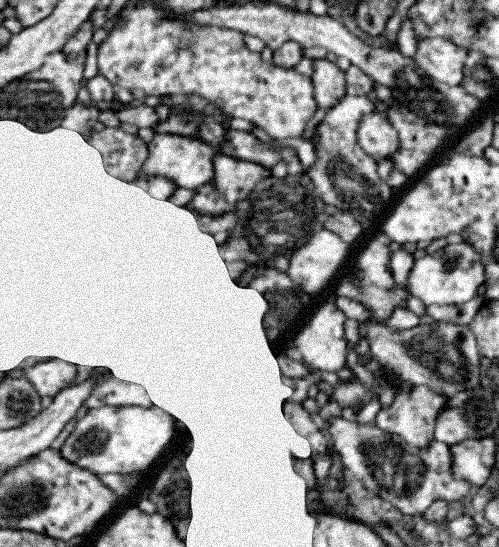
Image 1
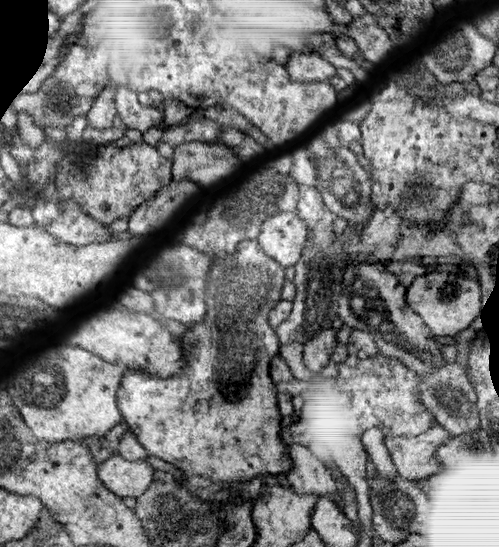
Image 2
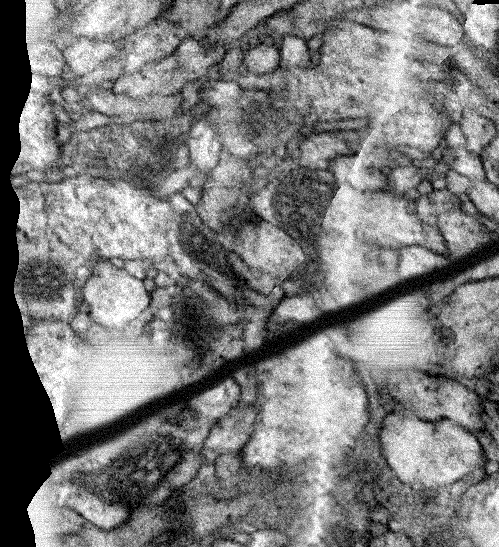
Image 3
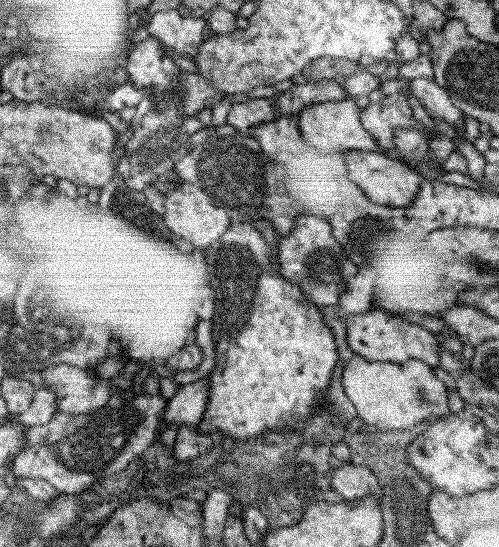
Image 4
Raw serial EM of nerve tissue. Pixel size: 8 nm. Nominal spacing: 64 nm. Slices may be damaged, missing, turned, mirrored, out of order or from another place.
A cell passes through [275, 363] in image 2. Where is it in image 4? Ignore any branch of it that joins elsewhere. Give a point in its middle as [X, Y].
[190, 356]

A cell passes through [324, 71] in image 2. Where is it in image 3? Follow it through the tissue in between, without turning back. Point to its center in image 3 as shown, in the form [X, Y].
[294, 53]

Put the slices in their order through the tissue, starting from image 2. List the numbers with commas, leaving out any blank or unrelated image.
2, 1, 4, 3

